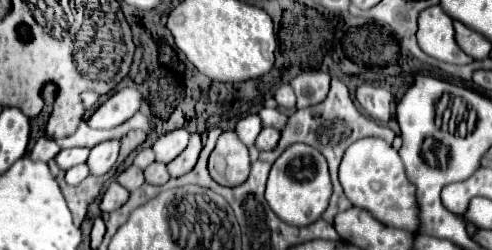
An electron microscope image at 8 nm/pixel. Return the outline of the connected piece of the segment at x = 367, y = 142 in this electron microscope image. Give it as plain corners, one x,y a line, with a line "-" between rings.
369,137
355,141
343,155
343,161
339,165
339,181
347,199
355,207
369,211
383,225
405,229
411,233
417,231
419,221
417,221
415,187
409,183
397,151
383,139

